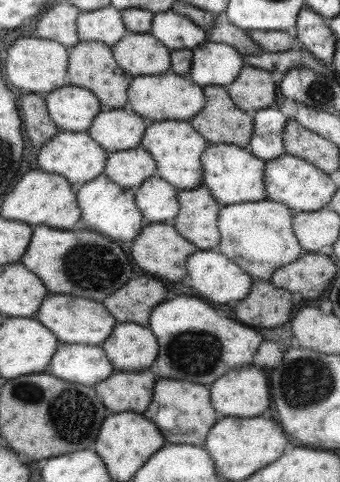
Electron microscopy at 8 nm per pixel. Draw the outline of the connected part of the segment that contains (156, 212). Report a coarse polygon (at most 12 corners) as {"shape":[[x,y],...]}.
{"shape":[[153,175],[134,189],[149,224],[177,215],[178,191]]}

